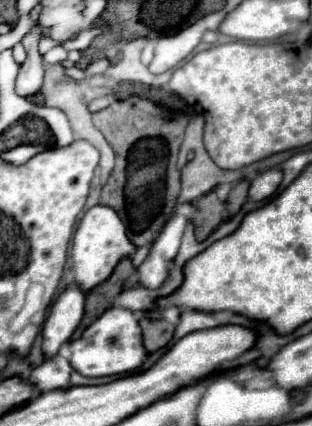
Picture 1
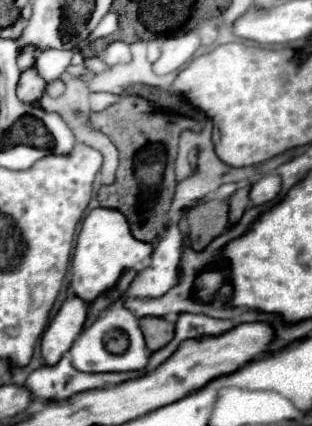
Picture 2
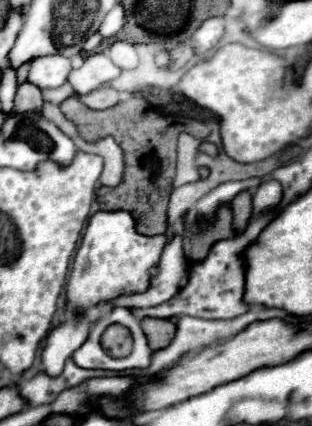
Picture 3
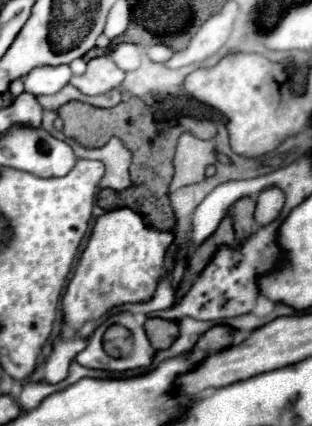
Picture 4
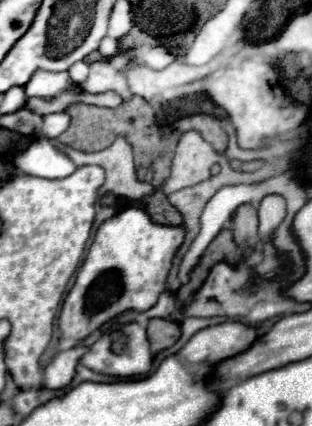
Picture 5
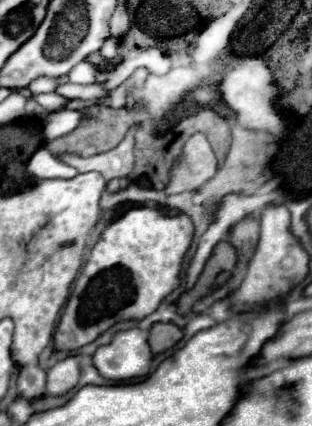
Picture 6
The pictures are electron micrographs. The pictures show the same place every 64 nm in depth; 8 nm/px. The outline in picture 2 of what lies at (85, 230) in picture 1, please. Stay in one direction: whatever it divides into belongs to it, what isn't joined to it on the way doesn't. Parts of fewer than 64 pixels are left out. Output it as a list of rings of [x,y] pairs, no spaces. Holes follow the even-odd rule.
[[[94,208],[86,214],[82,222],[82,230],[76,240],[74,256],[72,256],[72,290],[86,302],[92,302],[96,296],[104,294],[108,288],[116,284],[124,270],[136,268],[138,262],[152,254],[152,246],[138,242],[128,228],[126,218],[112,208]]]

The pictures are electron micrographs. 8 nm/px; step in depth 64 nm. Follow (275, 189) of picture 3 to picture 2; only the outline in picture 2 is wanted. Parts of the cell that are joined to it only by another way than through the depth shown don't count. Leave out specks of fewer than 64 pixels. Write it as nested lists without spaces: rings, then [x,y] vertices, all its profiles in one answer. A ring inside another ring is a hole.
[[[276,174],[264,176],[262,180],[258,180],[258,182],[250,188],[250,202],[252,202],[254,206],[266,204],[266,202],[274,200],[278,192],[280,192],[280,176],[276,176]]]

